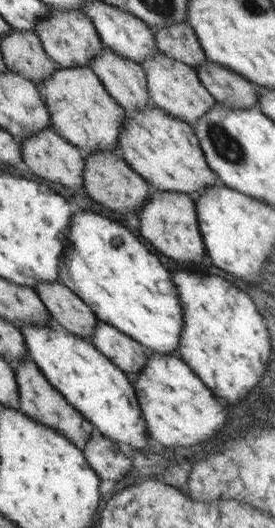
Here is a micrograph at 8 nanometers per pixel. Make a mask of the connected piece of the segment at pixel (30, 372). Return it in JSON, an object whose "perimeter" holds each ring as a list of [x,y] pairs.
{"perimeter":[[[29,357],[28,360],[23,360],[16,369],[21,384],[21,411],[32,416],[34,420],[63,432],[85,451],[89,442],[93,440],[95,424],[85,417],[84,412],[80,412],[73,404],[70,404],[70,401],[56,389],[34,359]]]}

